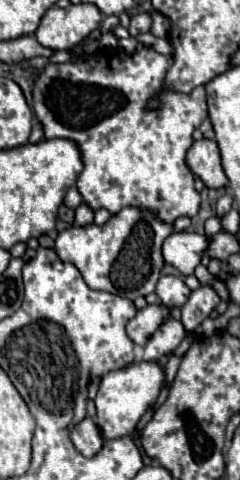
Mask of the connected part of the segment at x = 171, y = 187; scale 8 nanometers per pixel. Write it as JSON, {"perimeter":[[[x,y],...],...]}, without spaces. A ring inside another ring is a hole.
{"perimeter":[[[141,48],[133,54],[117,50],[109,56],[99,56],[97,52],[81,62],[49,64],[39,74],[29,104],[43,124],[45,138],[69,138],[79,144],[85,168],[77,180],[77,188],[93,210],[107,208],[111,214],[117,214],[123,206],[149,208],[157,212],[163,222],[197,214],[199,194],[193,188],[193,172],[185,164],[185,154],[193,144],[193,130],[207,116],[207,94],[203,86],[195,88],[191,94],[163,90],[171,62],[171,56],[163,56],[153,48]],[[151,98],[157,98],[159,106],[149,110],[147,104]]]}

